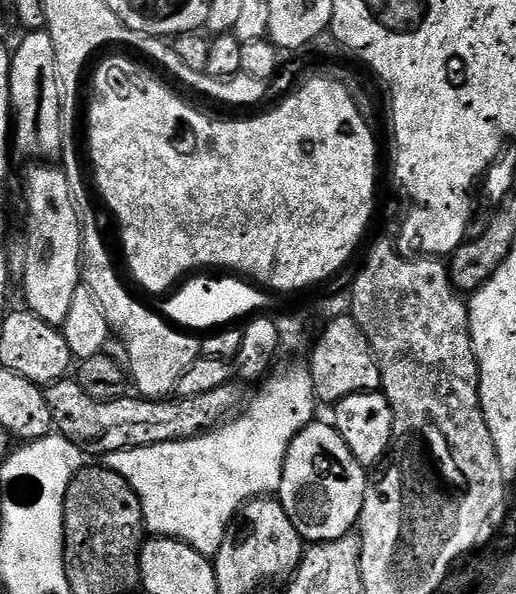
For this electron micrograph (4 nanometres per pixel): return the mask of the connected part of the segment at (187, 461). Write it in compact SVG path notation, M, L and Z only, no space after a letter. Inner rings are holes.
M305 365L286 366L275 378L269 378L265 379L266 387L251 400L250 407L248 402L233 420L215 426L205 434L197 434L188 440L152 444L105 455L104 465L112 472L124 476L124 480L128 480L128 484L138 494L142 505L142 521L151 535L187 542L192 548L196 548L196 552L213 559L220 552L226 529L243 504L252 498L270 496L277 491L292 440L305 426L315 421L316 399L312 376Z

